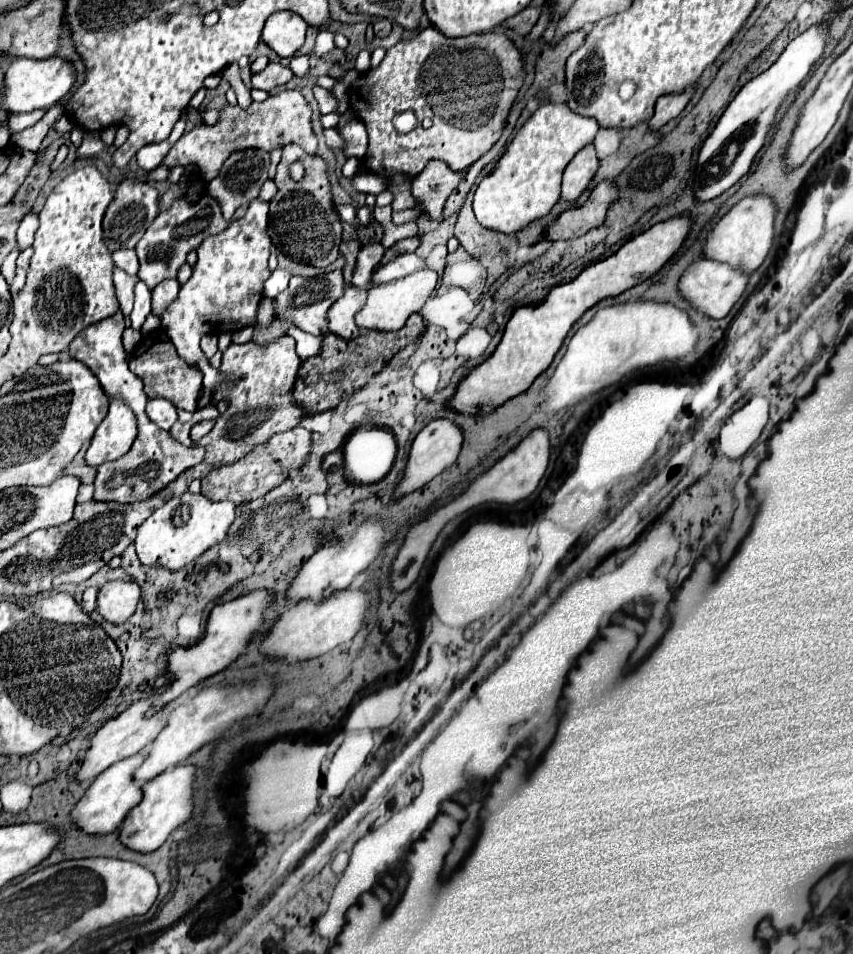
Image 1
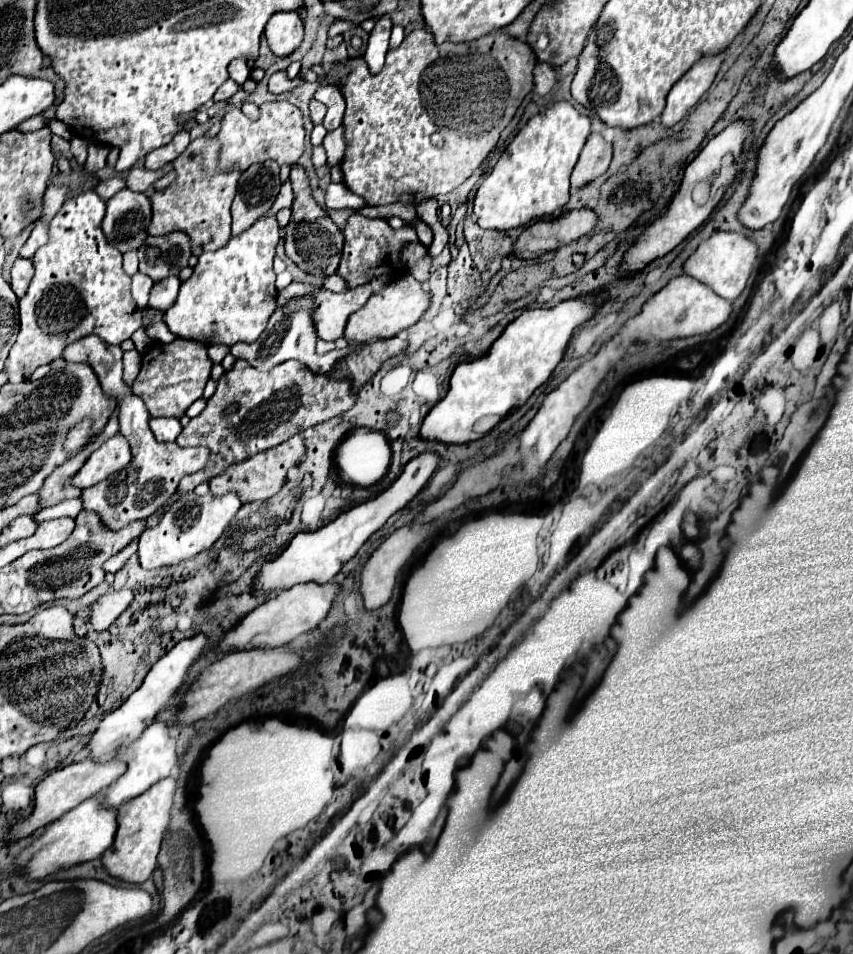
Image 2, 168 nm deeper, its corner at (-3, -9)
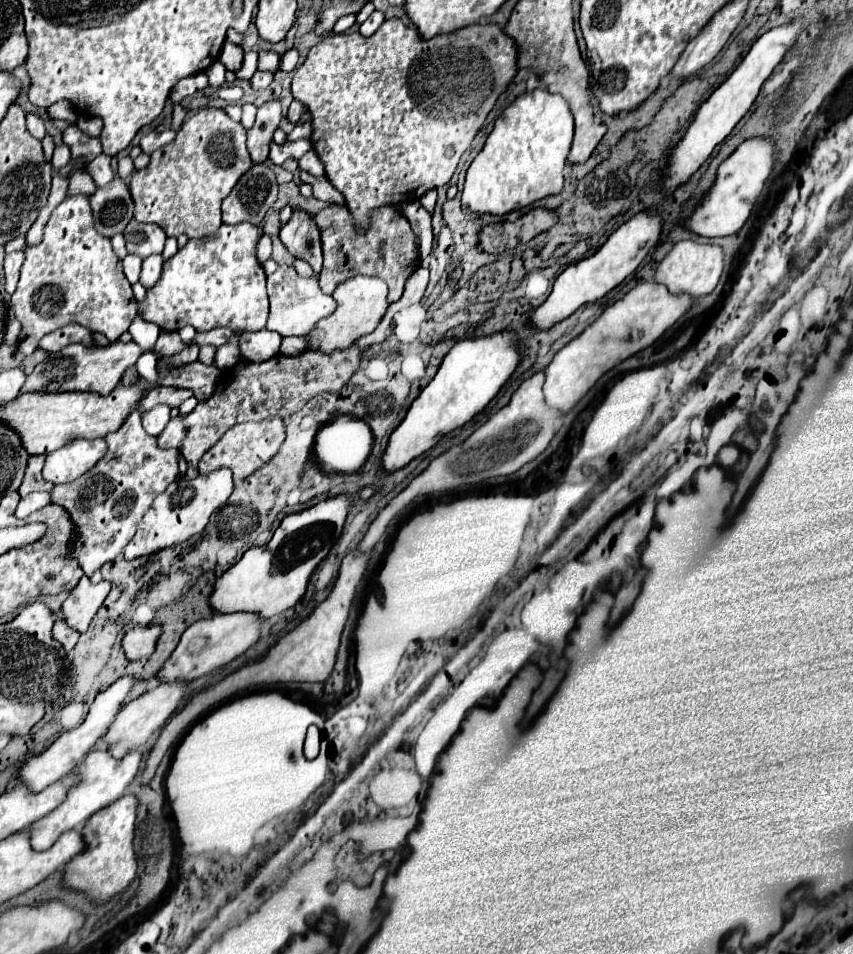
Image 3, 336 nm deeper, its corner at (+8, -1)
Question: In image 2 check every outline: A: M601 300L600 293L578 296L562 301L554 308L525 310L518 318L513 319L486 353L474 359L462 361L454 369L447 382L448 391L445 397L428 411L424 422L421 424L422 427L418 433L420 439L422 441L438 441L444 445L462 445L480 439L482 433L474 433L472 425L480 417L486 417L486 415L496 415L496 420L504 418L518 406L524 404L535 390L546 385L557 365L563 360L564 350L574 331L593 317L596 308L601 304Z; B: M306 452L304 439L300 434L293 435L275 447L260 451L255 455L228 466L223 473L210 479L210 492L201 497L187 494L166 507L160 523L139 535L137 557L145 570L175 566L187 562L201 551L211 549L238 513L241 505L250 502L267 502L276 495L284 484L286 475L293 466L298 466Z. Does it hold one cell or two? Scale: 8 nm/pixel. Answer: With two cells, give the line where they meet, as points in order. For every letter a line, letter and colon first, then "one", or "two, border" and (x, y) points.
A: one
B: two, border (210, 492), (222, 494), (227, 490), (233, 489), (243, 503)

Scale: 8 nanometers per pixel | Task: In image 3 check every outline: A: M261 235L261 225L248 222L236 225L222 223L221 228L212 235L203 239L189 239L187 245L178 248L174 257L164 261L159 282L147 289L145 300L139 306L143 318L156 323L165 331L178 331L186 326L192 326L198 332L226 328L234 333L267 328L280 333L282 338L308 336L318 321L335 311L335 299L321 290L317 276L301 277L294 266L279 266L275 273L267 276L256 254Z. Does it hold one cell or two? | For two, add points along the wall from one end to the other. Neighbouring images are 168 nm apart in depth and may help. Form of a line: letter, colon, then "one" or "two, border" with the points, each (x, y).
A: two, border (268, 276), (265, 279), (267, 301), (269, 303), (266, 327)

